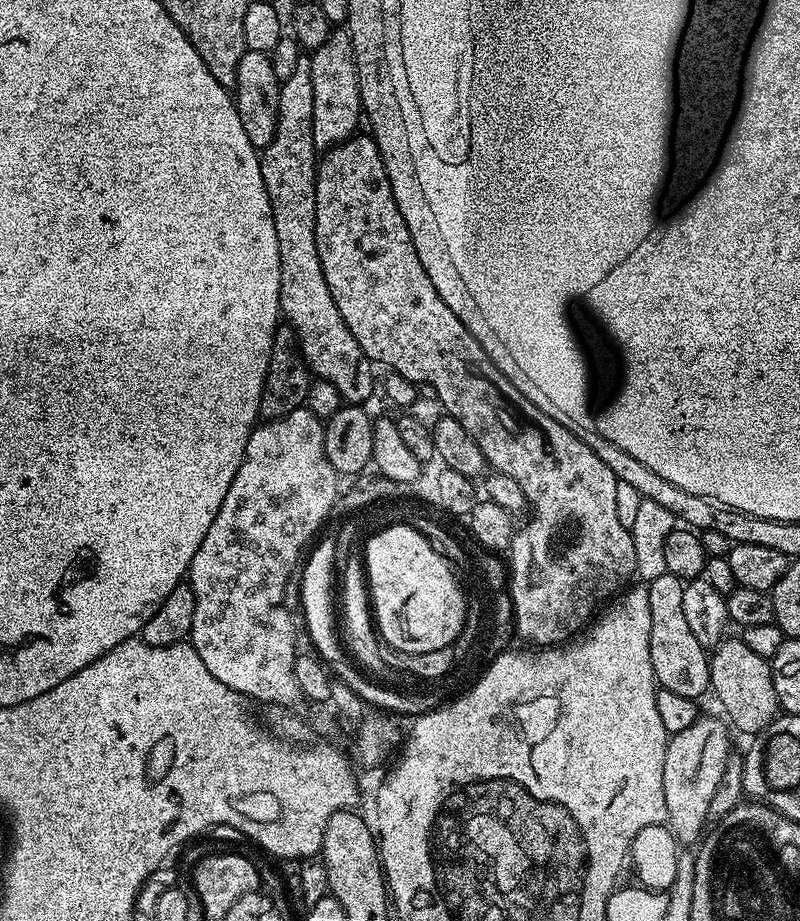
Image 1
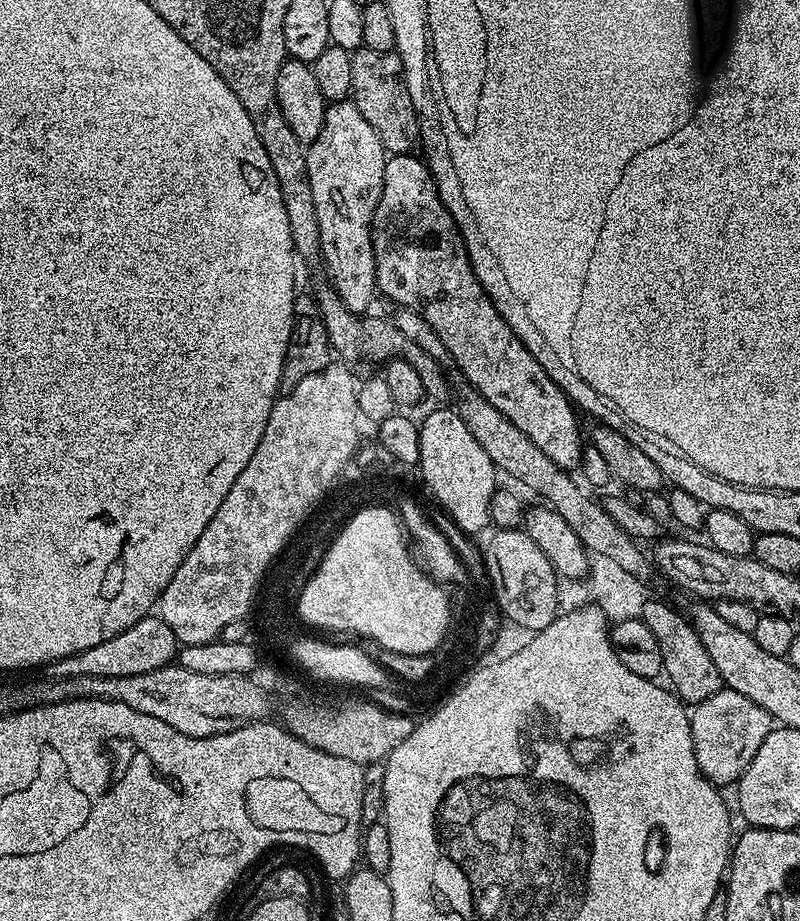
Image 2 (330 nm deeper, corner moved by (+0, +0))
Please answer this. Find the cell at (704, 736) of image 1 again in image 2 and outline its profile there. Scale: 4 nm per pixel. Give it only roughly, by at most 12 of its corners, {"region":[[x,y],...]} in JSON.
{"region":[[725,687],[690,719],[698,770],[739,781],[774,727]]}

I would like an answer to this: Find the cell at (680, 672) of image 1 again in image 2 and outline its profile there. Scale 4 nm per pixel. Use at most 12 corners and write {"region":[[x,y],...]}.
{"region":[[648,598],[639,619],[658,638],[667,683],[685,705],[724,687],[702,638]]}

